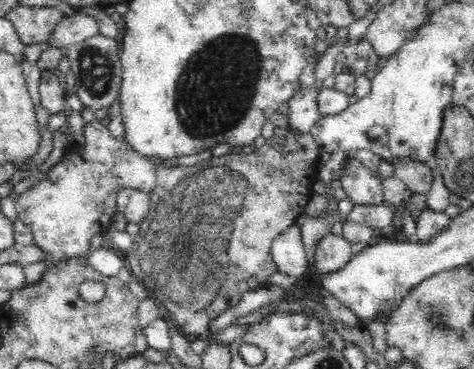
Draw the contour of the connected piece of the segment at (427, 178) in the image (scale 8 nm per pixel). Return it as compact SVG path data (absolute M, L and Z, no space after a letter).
M402 158L394 164L394 175L406 185L408 191L427 195L432 188L432 166L428 163Z

